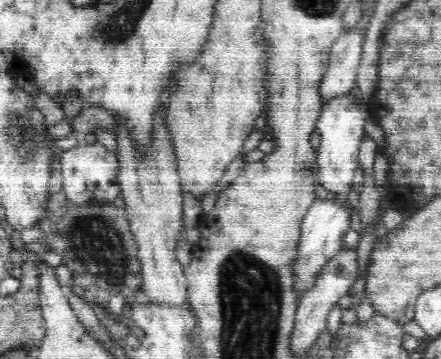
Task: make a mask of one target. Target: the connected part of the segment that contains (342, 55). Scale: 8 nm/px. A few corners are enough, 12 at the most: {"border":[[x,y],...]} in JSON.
{"border":[[365,30],[344,31],[319,84],[324,106],[355,88]]}

